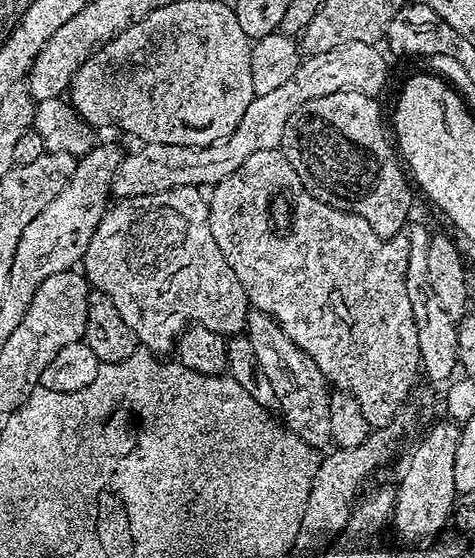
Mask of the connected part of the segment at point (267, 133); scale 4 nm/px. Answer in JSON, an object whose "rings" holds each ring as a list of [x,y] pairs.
{"rings":[[[355,41],[351,45],[339,45],[339,49],[331,49],[327,53],[302,58],[295,73],[291,73],[291,78],[284,85],[278,85],[271,93],[253,96],[251,105],[247,105],[247,113],[243,113],[243,121],[235,125],[235,133],[226,139],[220,139],[218,143],[206,147],[158,143],[138,146],[138,151],[133,151],[130,155],[128,152],[122,158],[113,178],[112,194],[118,200],[123,200],[147,193],[163,193],[176,187],[212,188],[223,181],[223,177],[231,177],[231,173],[235,173],[235,169],[239,169],[239,165],[243,165],[251,153],[278,150],[287,117],[291,117],[293,110],[303,105],[303,101],[327,97],[327,93],[340,91],[358,91],[364,95],[380,96],[380,91],[389,79],[389,67],[379,48],[371,43]]]}

